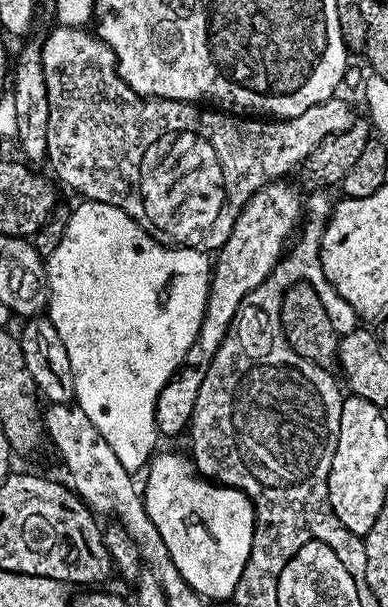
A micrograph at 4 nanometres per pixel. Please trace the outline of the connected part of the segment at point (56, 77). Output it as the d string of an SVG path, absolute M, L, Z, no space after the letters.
M95 36L91 42L49 42L48 39L43 37L42 41L42 62L44 70L44 79L47 85L47 94L48 94L48 134L47 134L47 150L46 150L46 159L48 166L51 166L54 169L53 177L57 179L59 183L63 182L66 186L71 186L76 193L82 194L83 199L92 201L92 202L103 202L104 204L112 204L114 206L121 206L123 212L129 216L129 218L135 218L138 221L139 226L144 228L144 220L142 218L142 210L146 212L146 204L150 202L142 202L142 208L138 206L136 208L136 202L128 202L136 192L138 188L142 186L142 180L144 180L144 174L140 174L140 162L142 162L142 152L148 152L160 138L164 136L172 136L176 139L179 135L189 135L196 136L196 140L204 141L207 151L212 155L214 153L214 158L218 161L218 174L222 177L222 190L226 195L222 198L222 207L218 211L214 211L207 215L207 221L205 224L200 224L200 228L196 232L204 234L202 236L202 242L198 245L197 249L203 252L214 252L222 247L228 240L228 236L232 232L232 228L236 224L236 220L240 216L240 212L248 204L248 200L252 195L260 189L261 186L267 186L270 182L276 182L287 177L286 173L290 169L301 167L302 161L312 152L312 148L316 148L320 143L326 139L330 134L339 134L344 132L350 127L351 122L354 121L356 114L355 111L350 111L350 106L346 102L341 102L338 96L324 100L320 104L316 104L312 108L308 108L308 112L300 112L300 116L295 118L288 118L285 120L259 120L254 116L238 116L242 118L233 118L233 113L230 112L219 112L217 109L214 110L198 110L197 105L191 104L189 102L173 102L170 98L155 98L153 96L146 96L136 93L131 86L121 78L118 74L118 62L114 59L114 53L112 52L110 46L107 42L103 42L101 38Z

